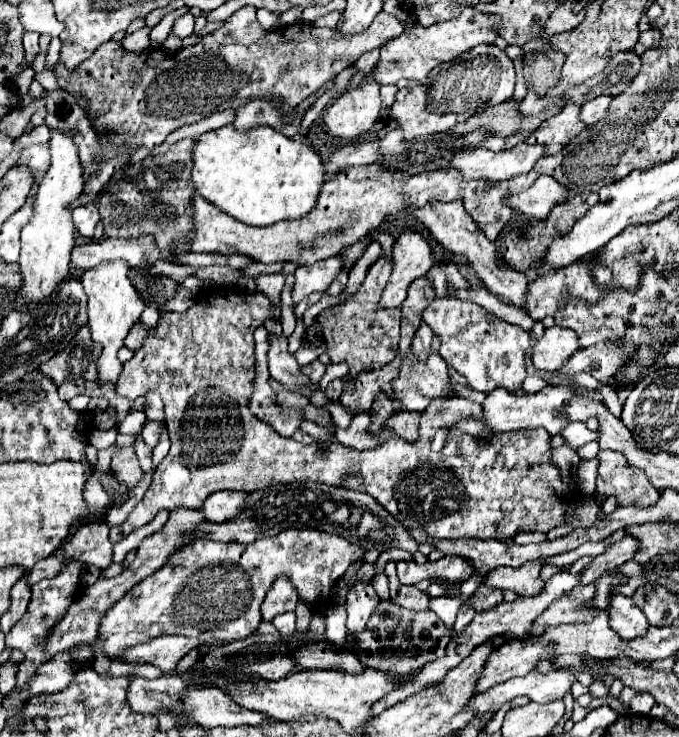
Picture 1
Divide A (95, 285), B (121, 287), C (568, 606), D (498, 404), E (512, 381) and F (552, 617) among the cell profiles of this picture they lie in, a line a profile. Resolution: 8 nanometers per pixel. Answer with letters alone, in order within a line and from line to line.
A B
C F
D
E

